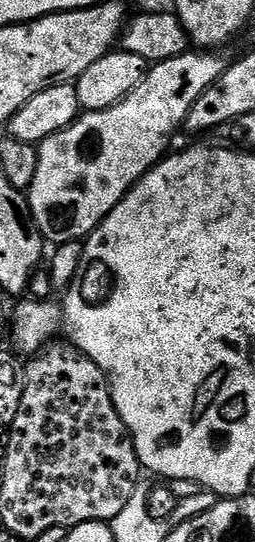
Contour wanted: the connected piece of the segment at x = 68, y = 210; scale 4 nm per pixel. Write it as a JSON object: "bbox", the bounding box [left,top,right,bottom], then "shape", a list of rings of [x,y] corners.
{"bbox":[26,52,229,244],"shape":[[[188,52],[177,56],[173,60],[165,60],[164,62],[154,63],[148,69],[147,75],[141,80],[141,84],[137,84],[137,88],[133,88],[133,92],[129,92],[129,96],[125,96],[125,100],[121,100],[117,104],[113,104],[113,108],[105,108],[104,110],[93,110],[90,112],[80,113],[72,126],[65,127],[61,132],[57,132],[53,136],[49,136],[45,141],[38,143],[37,149],[39,159],[37,160],[37,174],[33,176],[33,184],[30,190],[26,191],[27,203],[31,205],[31,215],[35,217],[35,223],[44,239],[51,244],[62,244],[65,242],[77,242],[86,240],[96,228],[107,219],[109,212],[113,212],[113,208],[117,208],[117,204],[122,198],[127,197],[127,193],[135,187],[136,184],[147,174],[148,170],[158,166],[163,161],[165,155],[172,149],[171,141],[175,138],[178,130],[184,129],[189,112],[193,108],[193,104],[197,104],[201,92],[205,92],[210,86],[218,82],[219,77],[227,71],[229,65],[228,59],[223,59],[219,52]]]}

